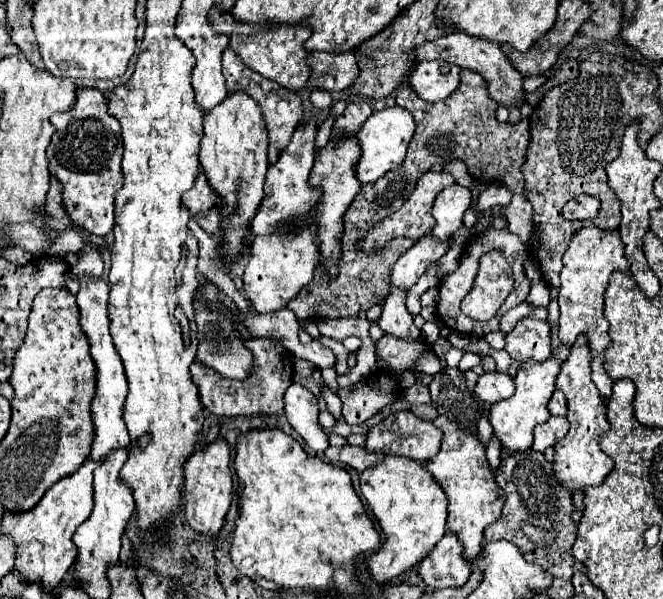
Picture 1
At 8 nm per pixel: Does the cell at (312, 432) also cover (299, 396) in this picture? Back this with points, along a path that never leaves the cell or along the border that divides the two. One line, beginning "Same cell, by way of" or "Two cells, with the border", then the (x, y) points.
Same cell, by way of (303, 414)

